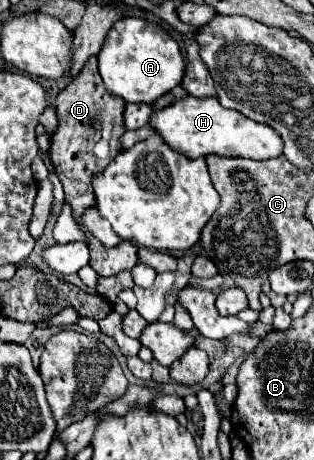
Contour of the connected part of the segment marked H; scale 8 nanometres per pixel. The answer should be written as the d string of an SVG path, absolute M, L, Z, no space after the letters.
M185 96L183 100L165 106L163 110L155 110L149 118L153 130L165 138L167 146L185 154L187 158L201 156L225 156L225 158L251 158L251 160L269 160L283 154L281 136L271 130L271 126L249 120L247 116L223 108L215 96L211 98L195 98Z

